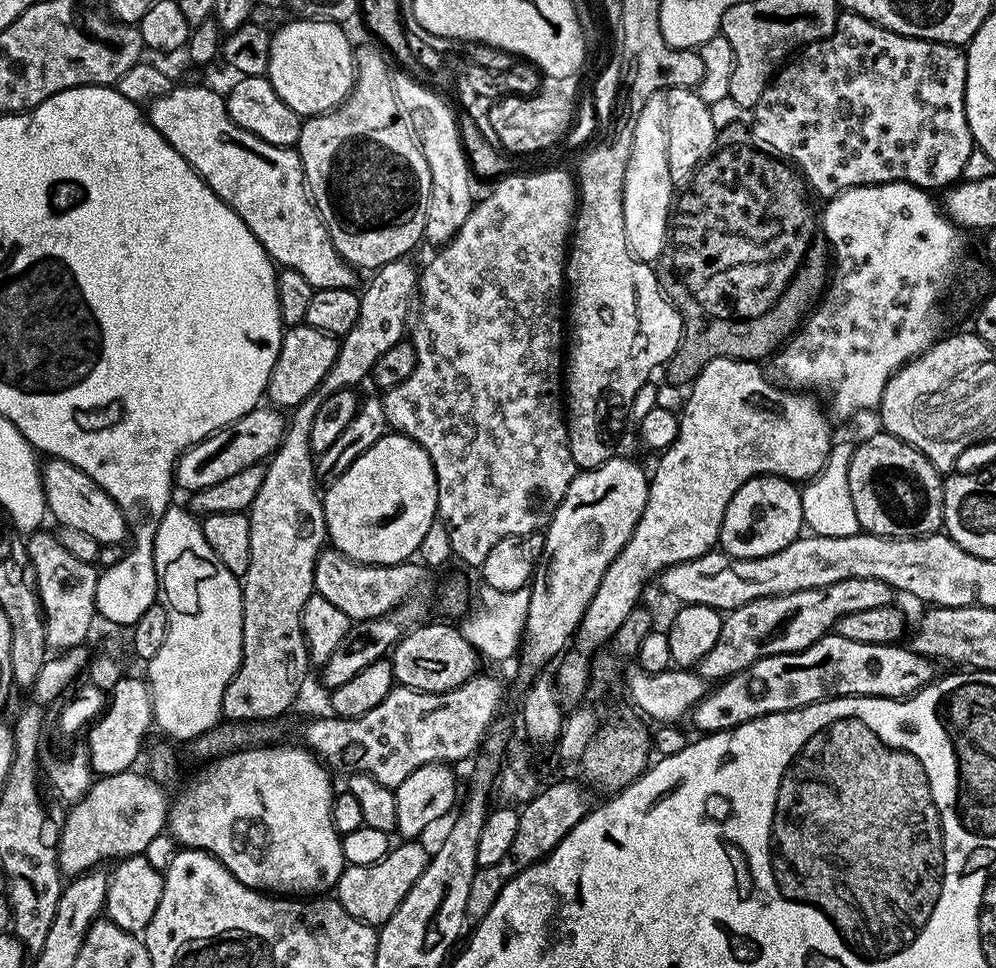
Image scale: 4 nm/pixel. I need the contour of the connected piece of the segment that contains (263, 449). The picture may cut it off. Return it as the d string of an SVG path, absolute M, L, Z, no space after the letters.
M257 406L251 412L247 412L242 418L238 418L233 424L228 424L225 428L219 428L217 432L207 436L204 440L198 441L193 448L187 448L176 463L176 475L174 484L177 489L185 488L188 494L198 490L206 490L206 486L215 486L217 482L222 482L230 478L233 474L238 474L238 470L246 470L255 464L264 464L274 453L276 448L284 438L286 429L286 416L281 409L275 406Z

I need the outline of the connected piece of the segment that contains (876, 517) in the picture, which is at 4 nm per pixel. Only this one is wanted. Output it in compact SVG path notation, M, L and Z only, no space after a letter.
M877 430L859 445L853 447L850 458L850 502L854 502L854 514L865 532L876 536L930 536L941 531L944 522L944 480L942 473L914 446L902 442L889 432Z

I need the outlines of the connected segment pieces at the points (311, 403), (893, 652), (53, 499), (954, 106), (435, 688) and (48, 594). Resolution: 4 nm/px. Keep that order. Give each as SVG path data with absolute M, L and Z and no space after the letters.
M407 259L395 260L386 266L375 269L372 281L368 284L368 289L363 290L360 297L361 310L358 311L358 320L354 322L354 326L348 333L340 340L340 348L338 358L335 359L334 366L330 368L330 372L326 374L326 378L322 378L322 382L317 386L316 391L311 392L305 400L300 403L299 409L304 412L307 417L312 417L318 414L318 406L322 406L322 402L330 394L334 394L343 388L355 389L356 384L360 384L372 372L372 367L399 342L400 339L405 339L406 329L410 324L410 316L408 320L408 307L413 307L414 297L418 292L418 272L417 269L412 269L408 265Z
M829 634L818 642L790 654L774 654L755 660L751 668L736 672L717 683L690 713L697 733L724 732L748 720L775 712L793 712L807 704L834 700L837 696L881 696L903 700L920 692L937 679L937 665L909 647L895 644L850 642L850 638Z
M48 458L43 461L40 469L40 481L44 487L44 501L48 504L47 515L52 516L64 528L73 528L81 531L97 541L100 546L106 544L123 545L130 529L124 520L122 510L78 466L74 466L65 460Z
M844 10L837 15L836 29L829 36L803 45L791 59L769 80L766 90L762 90L762 98L758 98L755 108L751 109L750 125L752 124L752 136L757 140L753 141L763 146L769 153L795 165L815 195L817 192L818 195L824 196L823 198L831 198L848 188L861 188L871 184L912 184L915 188L925 190L933 190L932 188L944 190L965 175L964 167L967 166L972 152L974 153L974 141L970 134L970 126L966 122L968 57L957 45L903 36L891 32L889 28L884 28L872 20Z
M424 624L400 637L390 653L392 679L397 685L419 692L445 692L462 686L477 675L478 653L463 631L452 624Z
M37 530L27 537L26 551L32 573L36 575L36 593L40 595L40 606L44 610L44 626L46 628L46 642L49 649L63 650L66 648L78 648L85 643L88 631L92 628L92 620L96 615L96 577L97 569L91 564L74 558L66 546L60 541L59 535Z

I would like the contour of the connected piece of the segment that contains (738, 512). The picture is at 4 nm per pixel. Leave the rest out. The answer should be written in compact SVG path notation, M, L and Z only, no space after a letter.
M756 476L747 480L726 506L719 547L737 560L753 560L790 546L805 527L800 494L801 489L793 481L780 476Z

